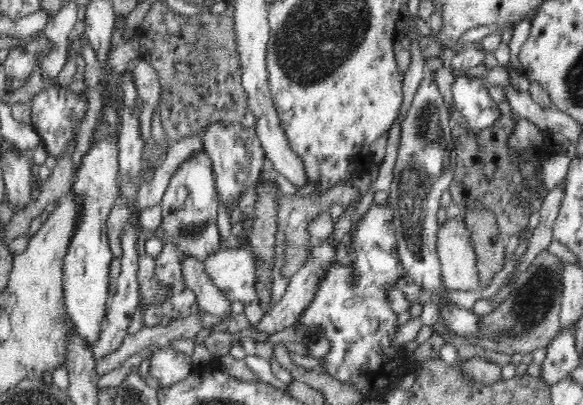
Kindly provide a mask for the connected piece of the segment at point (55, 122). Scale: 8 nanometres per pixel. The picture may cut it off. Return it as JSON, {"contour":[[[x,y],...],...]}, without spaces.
{"contour":[[[67,87],[49,88],[35,96],[31,104],[33,126],[53,156],[59,156],[67,142],[71,142],[75,126],[81,122],[87,108],[85,93],[75,98]]]}

